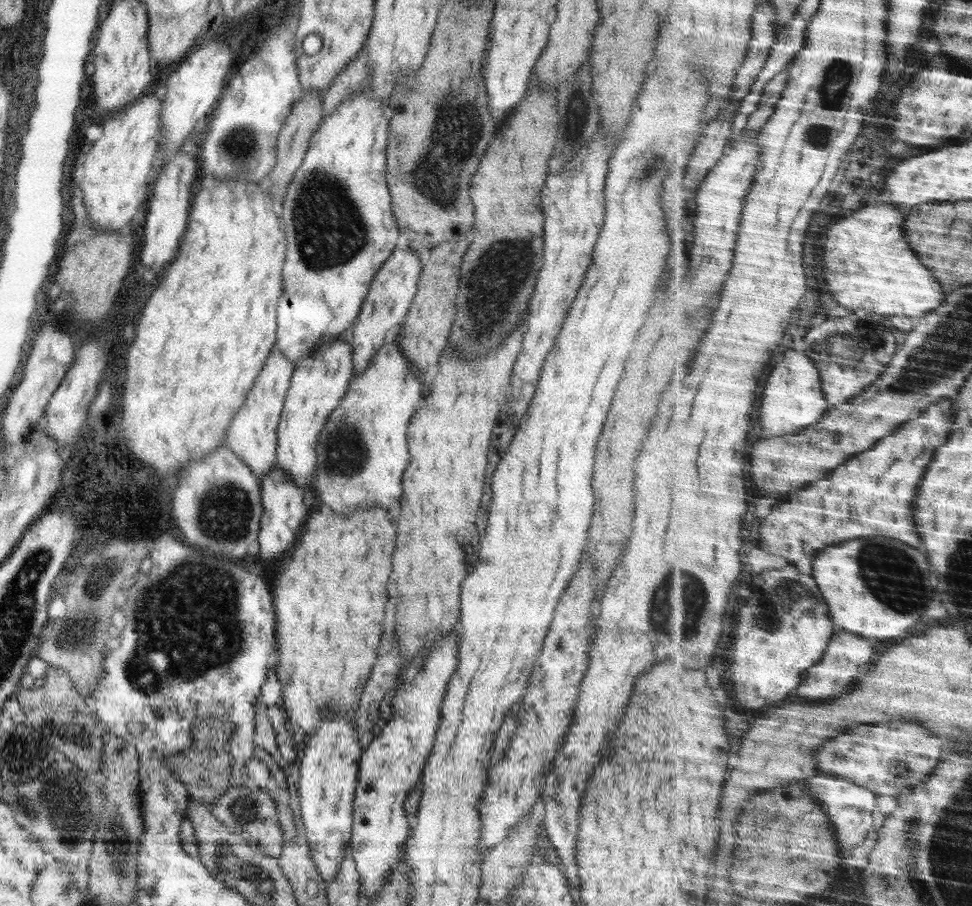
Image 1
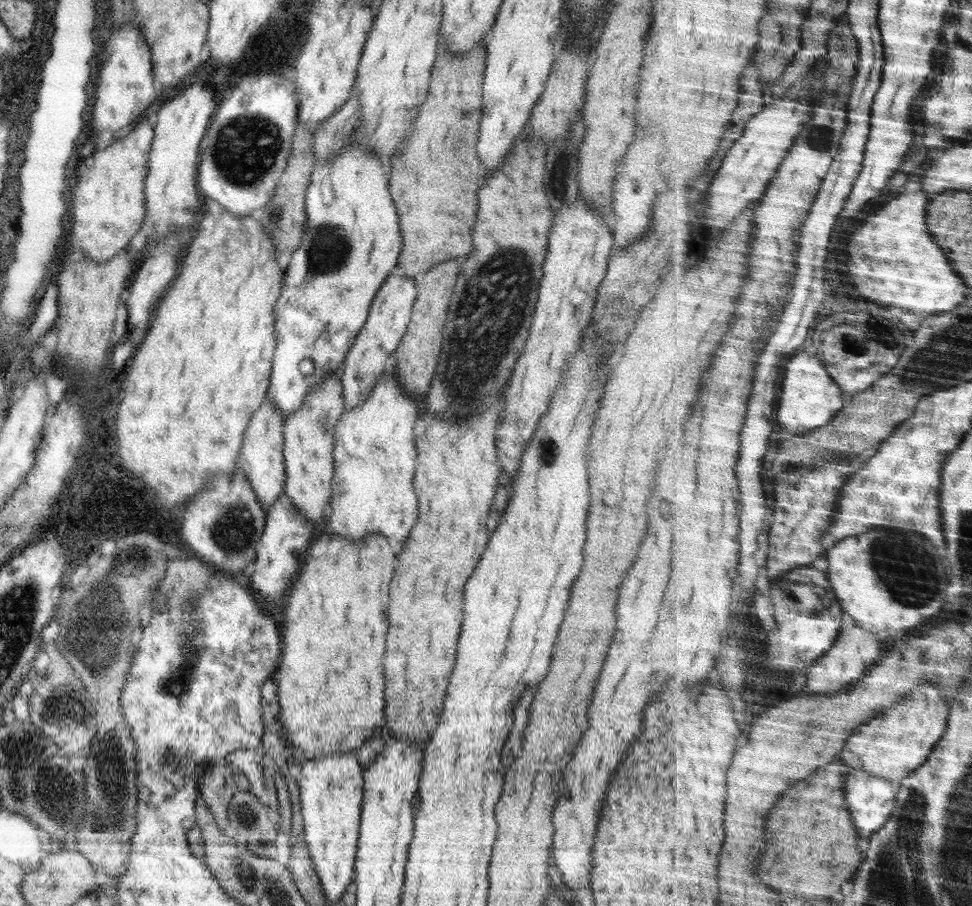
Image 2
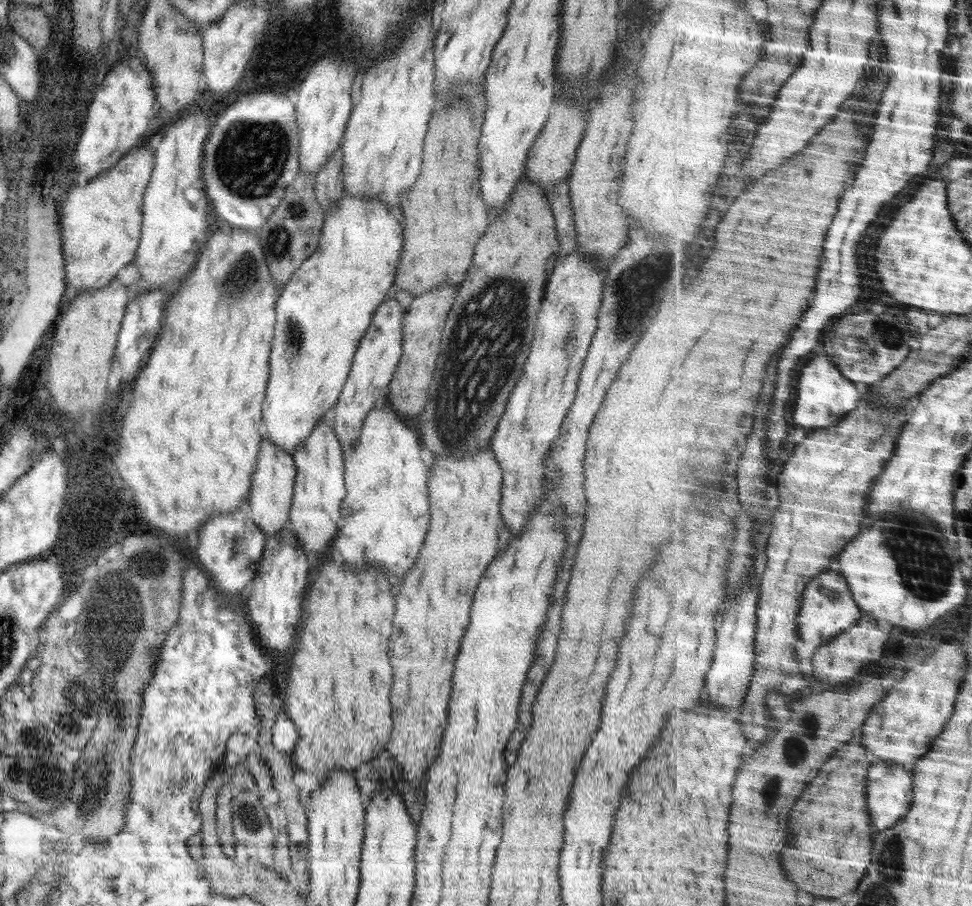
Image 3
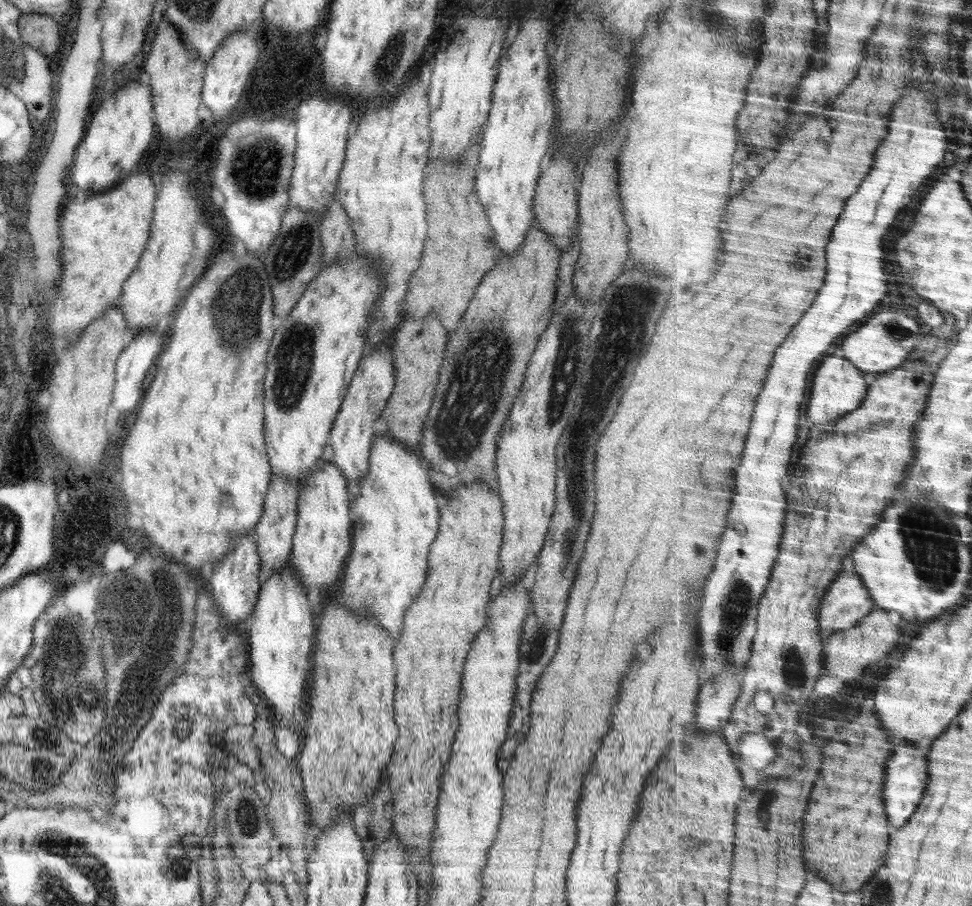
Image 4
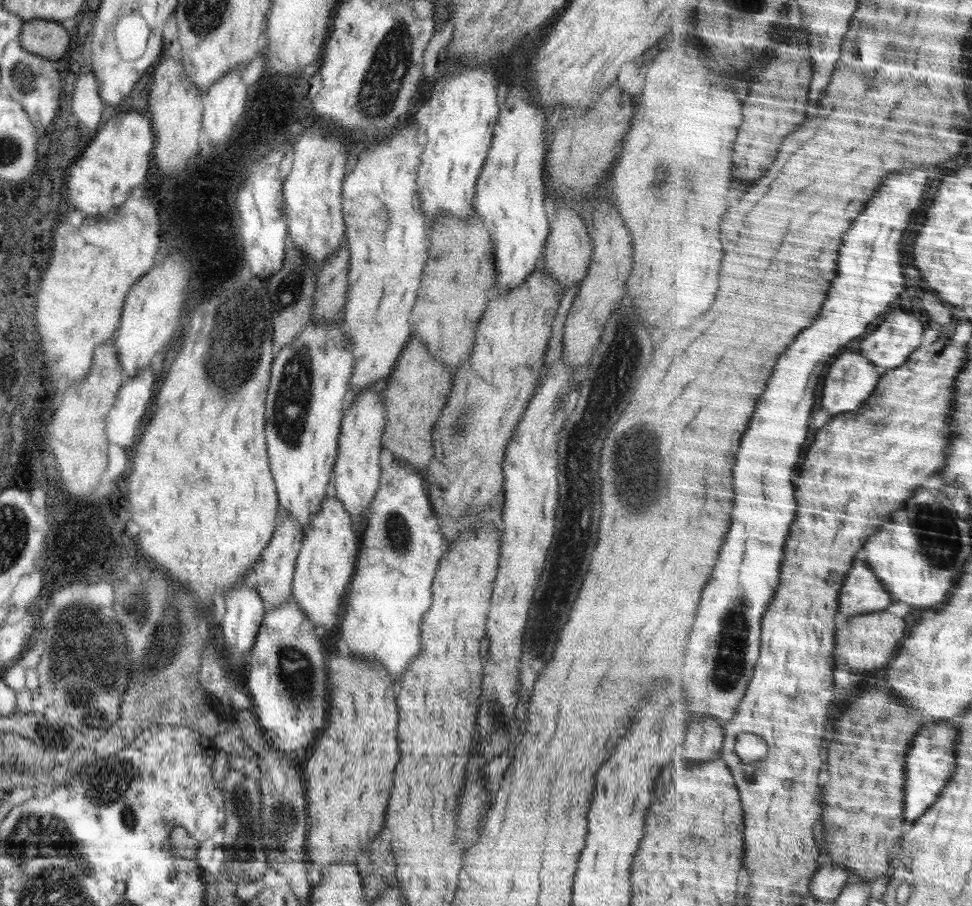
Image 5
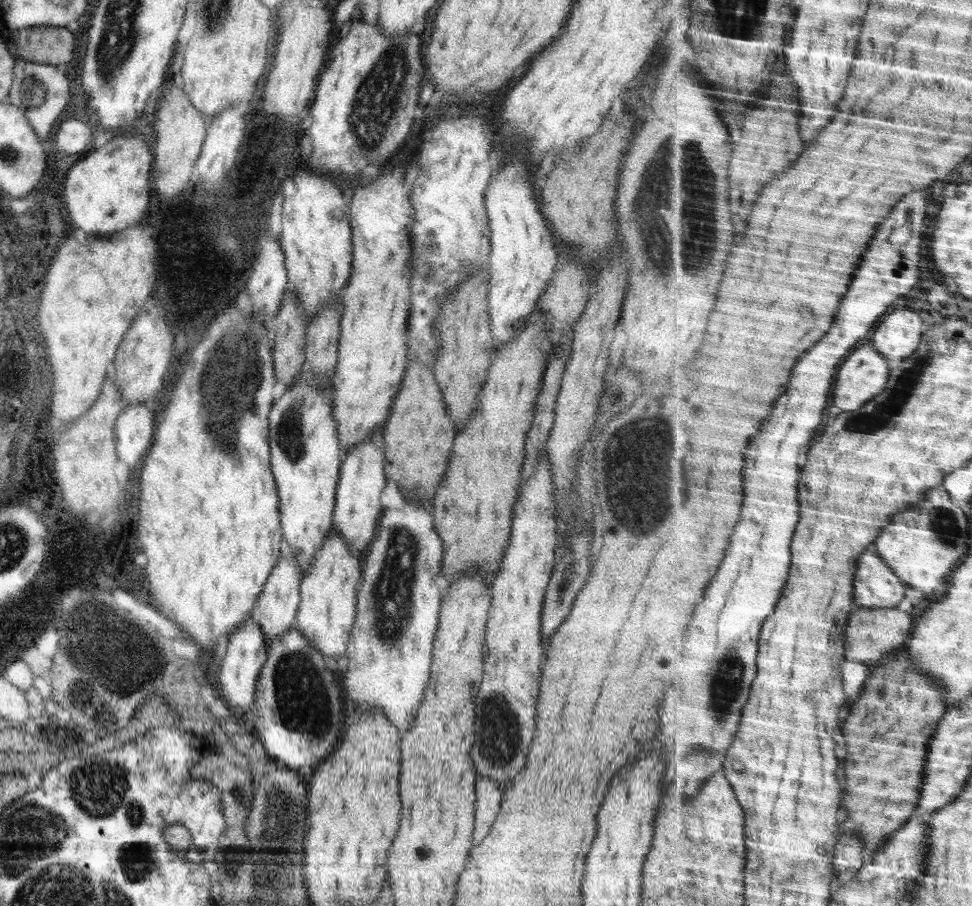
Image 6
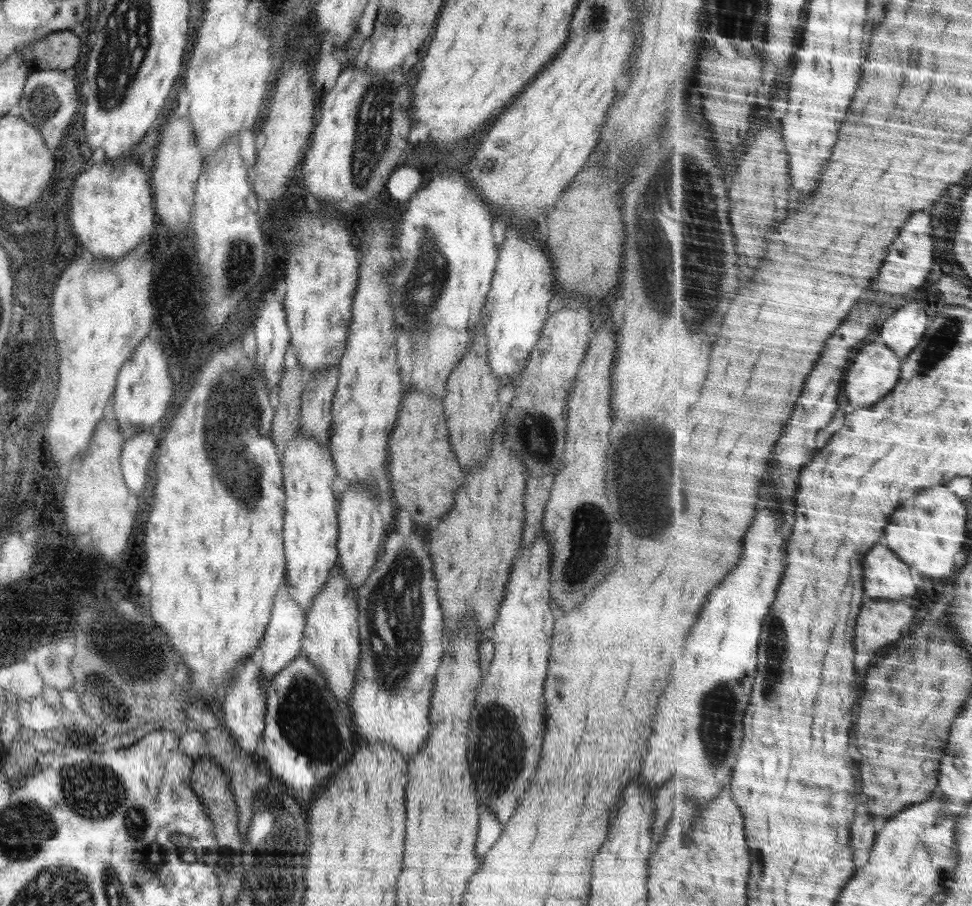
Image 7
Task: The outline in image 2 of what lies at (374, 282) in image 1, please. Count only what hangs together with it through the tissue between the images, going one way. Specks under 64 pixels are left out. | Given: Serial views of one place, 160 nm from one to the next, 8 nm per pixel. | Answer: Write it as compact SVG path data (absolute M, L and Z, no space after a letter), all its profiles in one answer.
M402 273L386 277L378 289L370 304L367 319L348 349L342 371L339 373L345 409L360 406L370 396L373 386L384 374L386 358L397 349L402 337L405 336L416 297L417 288L413 278L406 277Z

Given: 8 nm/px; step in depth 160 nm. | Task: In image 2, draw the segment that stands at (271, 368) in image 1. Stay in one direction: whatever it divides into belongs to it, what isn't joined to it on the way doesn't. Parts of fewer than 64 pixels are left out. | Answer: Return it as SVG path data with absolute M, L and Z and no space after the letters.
M266 396L251 416L250 424L243 434L242 446L238 453L236 465L247 476L252 490L262 503L265 514L277 501L277 498L284 493L286 473L283 455L283 419L277 406Z

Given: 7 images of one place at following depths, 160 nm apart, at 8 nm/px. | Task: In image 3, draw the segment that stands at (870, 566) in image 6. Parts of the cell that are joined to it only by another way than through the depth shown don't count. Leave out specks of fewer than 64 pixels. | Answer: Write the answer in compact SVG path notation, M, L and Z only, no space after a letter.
M825 572L814 577L805 590L804 605L801 608L802 641L814 644L818 649L834 641L845 630L853 629L864 616L848 578L840 572Z

